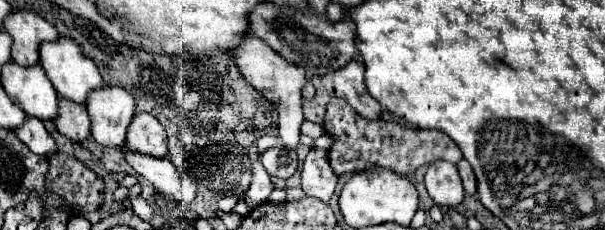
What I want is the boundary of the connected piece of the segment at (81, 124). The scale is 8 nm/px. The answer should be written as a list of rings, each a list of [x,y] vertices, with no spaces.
[[[59,100],[59,118],[55,120],[57,130],[73,142],[83,142],[91,134],[91,120],[83,104],[71,104],[71,100]]]

